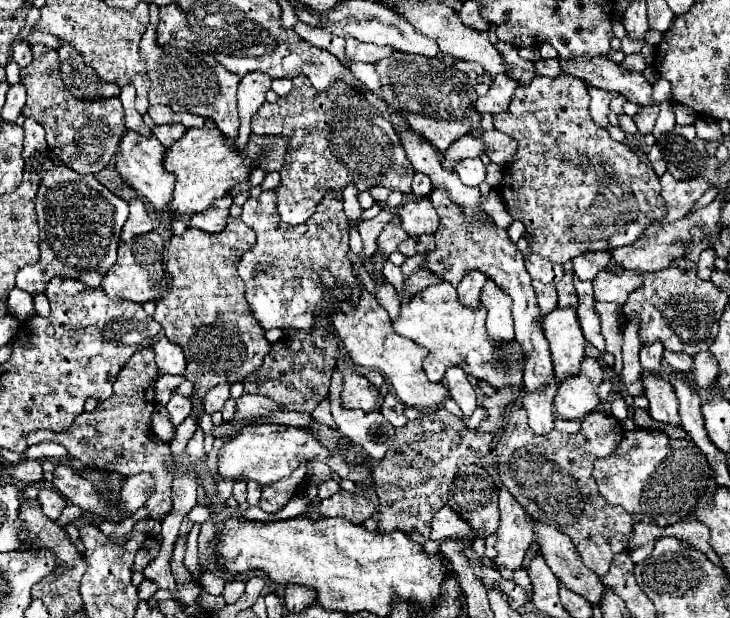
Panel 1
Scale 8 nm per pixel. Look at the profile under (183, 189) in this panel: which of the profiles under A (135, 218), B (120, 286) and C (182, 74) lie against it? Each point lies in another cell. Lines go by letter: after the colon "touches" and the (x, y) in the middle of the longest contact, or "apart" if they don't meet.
A: apart
B: apart
C: touches (219, 130)

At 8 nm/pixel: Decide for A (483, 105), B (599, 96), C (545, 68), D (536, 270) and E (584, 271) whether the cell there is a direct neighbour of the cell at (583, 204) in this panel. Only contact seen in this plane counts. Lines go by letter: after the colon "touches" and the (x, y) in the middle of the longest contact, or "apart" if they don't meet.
A: touches (509, 102)
B: touches (588, 111)
C: touches (549, 76)
D: touches (548, 259)
E: touches (588, 253)

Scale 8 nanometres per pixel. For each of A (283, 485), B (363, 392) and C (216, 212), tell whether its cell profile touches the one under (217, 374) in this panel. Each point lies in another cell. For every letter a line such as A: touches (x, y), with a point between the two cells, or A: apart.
A: apart
B: apart
C: touches (208, 231)

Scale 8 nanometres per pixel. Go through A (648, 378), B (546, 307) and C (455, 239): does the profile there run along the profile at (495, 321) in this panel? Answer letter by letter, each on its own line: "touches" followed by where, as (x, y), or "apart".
A: apart
B: apart
C: touches (510, 307)

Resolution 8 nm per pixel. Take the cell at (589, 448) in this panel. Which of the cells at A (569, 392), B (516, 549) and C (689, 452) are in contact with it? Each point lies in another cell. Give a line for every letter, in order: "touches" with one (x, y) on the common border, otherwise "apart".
A: touches (589, 413)
B: touches (518, 502)
C: touches (596, 483)

